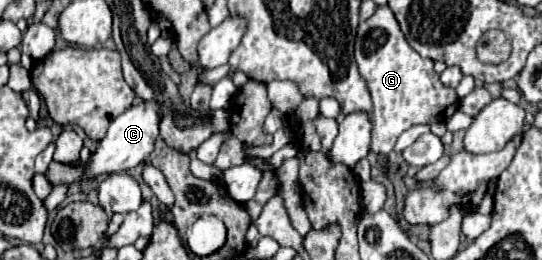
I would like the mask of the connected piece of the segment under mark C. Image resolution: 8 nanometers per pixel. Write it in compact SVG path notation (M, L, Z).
M138 102L136 106L128 108L124 114L120 114L108 128L108 134L106 138L98 144L98 150L90 156L90 162L88 164L82 164L78 168L72 168L72 166L62 166L58 162L52 162L50 164L50 170L46 174L46 178L56 186L60 182L76 182L84 176L98 176L98 174L112 174L112 172L124 172L124 170L130 170L130 168L136 168L138 164L146 162L148 156L152 154L154 150L154 142L160 134L160 120L162 120L162 114L160 114L160 102Z

